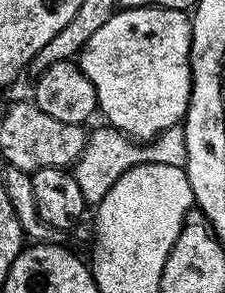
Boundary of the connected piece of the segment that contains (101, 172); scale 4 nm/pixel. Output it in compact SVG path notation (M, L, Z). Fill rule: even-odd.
M107 124L87 135L85 150L72 166L80 192L88 206L97 206L115 185L116 179L130 168L142 164L158 164L185 167L187 164L187 138L183 125L166 128L160 135L146 143L134 141L126 133Z

